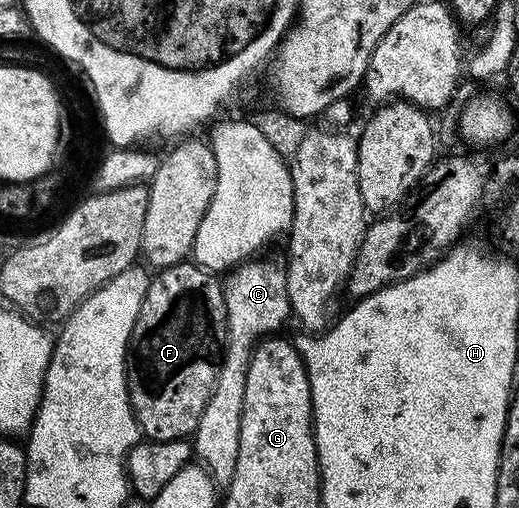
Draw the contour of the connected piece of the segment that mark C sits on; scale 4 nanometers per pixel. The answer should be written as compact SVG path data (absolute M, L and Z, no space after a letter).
M241 262L227 275L224 286L224 307L228 317L228 336L224 357L220 359L220 371L206 408L196 425L194 454L199 465L212 475L217 487L227 487L238 464L238 440L242 424L242 408L246 396L246 372L252 352L263 339L275 335L292 314L288 299L288 272L276 262Z

